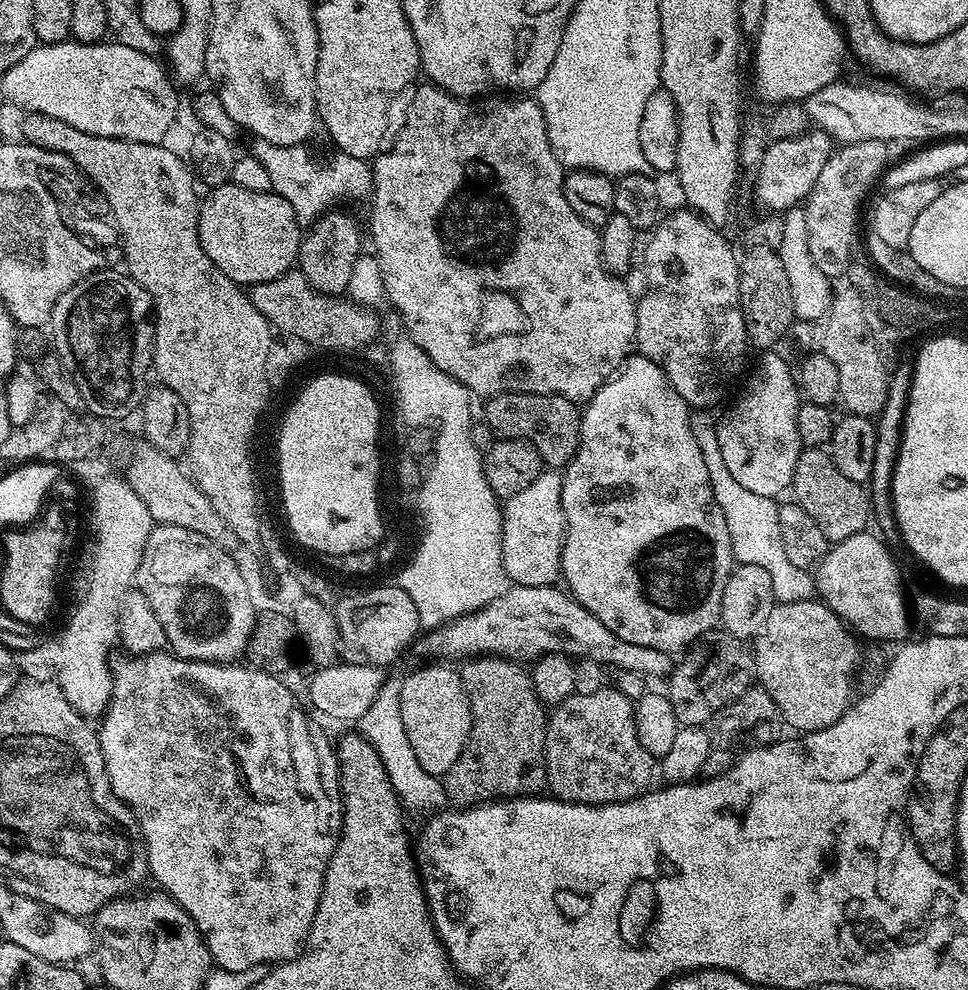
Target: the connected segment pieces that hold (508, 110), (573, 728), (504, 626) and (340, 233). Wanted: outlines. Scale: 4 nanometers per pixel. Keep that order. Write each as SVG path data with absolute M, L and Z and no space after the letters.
M431 82L417 83L414 91L411 93L408 102L408 113L406 114L404 125L398 134L398 138L392 143L390 150L386 150L381 156L377 156L371 161L372 190L370 201L372 200L372 244L376 247L374 255L376 261L380 264L380 273L384 279L384 294L387 303L389 305L392 303L396 307L396 312L400 315L400 320L404 323L405 330L408 331L405 332L407 339L413 340L428 355L430 362L434 362L434 366L438 366L438 370L442 370L446 374L450 374L450 378L462 382L462 386L466 386L469 392L475 394L477 397L484 396L483 398L491 398L500 396L504 392L537 392L538 394L561 396L562 398L571 400L573 404L580 406L589 400L606 381L611 380L616 375L618 369L633 351L636 342L636 300L634 299L634 292L632 296L631 290L620 281L623 279L619 275L605 270L604 263L602 262L600 234L597 225L586 223L582 218L578 218L578 214L574 214L574 210L570 210L570 202L566 202L566 194L564 193L566 169L558 162L558 158L554 158L554 150L550 150L550 142L546 134L546 120L542 118L542 110L539 104L532 98L492 99L496 98L468 99L451 96L449 92L439 88L437 84Z
M596 688L593 692L580 690L555 705L548 712L544 757L547 787L551 795L558 800L569 800L571 804L617 804L636 800L653 787L654 758L646 746L638 742L633 697L628 697L616 688Z
M513 585L486 607L457 616L450 623L429 631L425 635L428 637L424 640L424 648L432 655L429 657L446 656L444 658L448 660L491 655L504 656L517 662L530 662L546 653L562 653L570 658L584 658L648 676L662 678L671 673L674 660L669 653L623 642L567 591L559 588L557 585Z
M329 210L312 221L303 233L298 257L298 271L327 296L343 297L350 286L350 274L354 274L354 262L362 255L360 248L360 228L348 212Z

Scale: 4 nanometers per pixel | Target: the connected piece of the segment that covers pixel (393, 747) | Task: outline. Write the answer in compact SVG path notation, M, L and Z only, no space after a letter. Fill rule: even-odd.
M385 679L384 685L378 690L378 696L374 698L374 702L370 702L366 714L362 714L358 721L358 732L378 750L382 766L386 766L386 774L405 809L412 811L413 808L416 812L428 814L445 803L444 782L441 777L426 774L426 770L422 770L421 764L418 763L418 758L414 758L414 750L406 738L406 726L402 726L401 694L402 679Z

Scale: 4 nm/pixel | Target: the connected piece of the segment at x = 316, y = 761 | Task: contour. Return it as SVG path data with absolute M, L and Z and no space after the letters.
M168 650L159 652L147 652L141 656L135 654L119 654L113 655L110 663L112 665L112 697L108 703L108 709L105 710L102 719L98 724L98 735L100 737L100 749L102 750L102 758L106 766L106 774L110 778L110 786L114 790L114 794L118 794L118 798L128 809L136 815L136 821L140 823L140 837L144 840L146 846L146 854L148 855L148 870L151 879L157 880L159 887L163 889L172 899L177 900L182 906L182 910L186 910L186 914L190 914L190 918L196 924L196 929L204 936L206 946L212 955L212 962L216 968L225 968L231 972L238 970L246 970L253 968L259 964L275 966L285 960L295 960L302 951L302 945L308 939L308 931L312 929L312 923L316 917L318 910L318 902L320 895L324 889L324 875L326 874L326 866L332 857L332 851L336 849L337 837L333 835L334 828L331 828L324 819L332 812L332 804L328 801L328 792L324 789L324 780L320 777L320 752L316 749L316 744L312 741L312 728L308 725L308 720L304 717L304 712L300 709L300 704L296 701L296 696L283 684L279 675L265 671L259 666L249 666L243 668L243 663L233 662L231 664L211 664L210 662L202 662L201 660L187 660L181 656L173 654Z

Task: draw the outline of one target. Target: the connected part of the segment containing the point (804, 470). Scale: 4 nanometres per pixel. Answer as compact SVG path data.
M804 448L801 451L794 466L790 492L796 495L793 496L795 503L800 504L810 518L814 518L814 523L822 529L822 534L826 534L829 542L845 540L869 527L870 496L865 485L845 478L824 448Z

